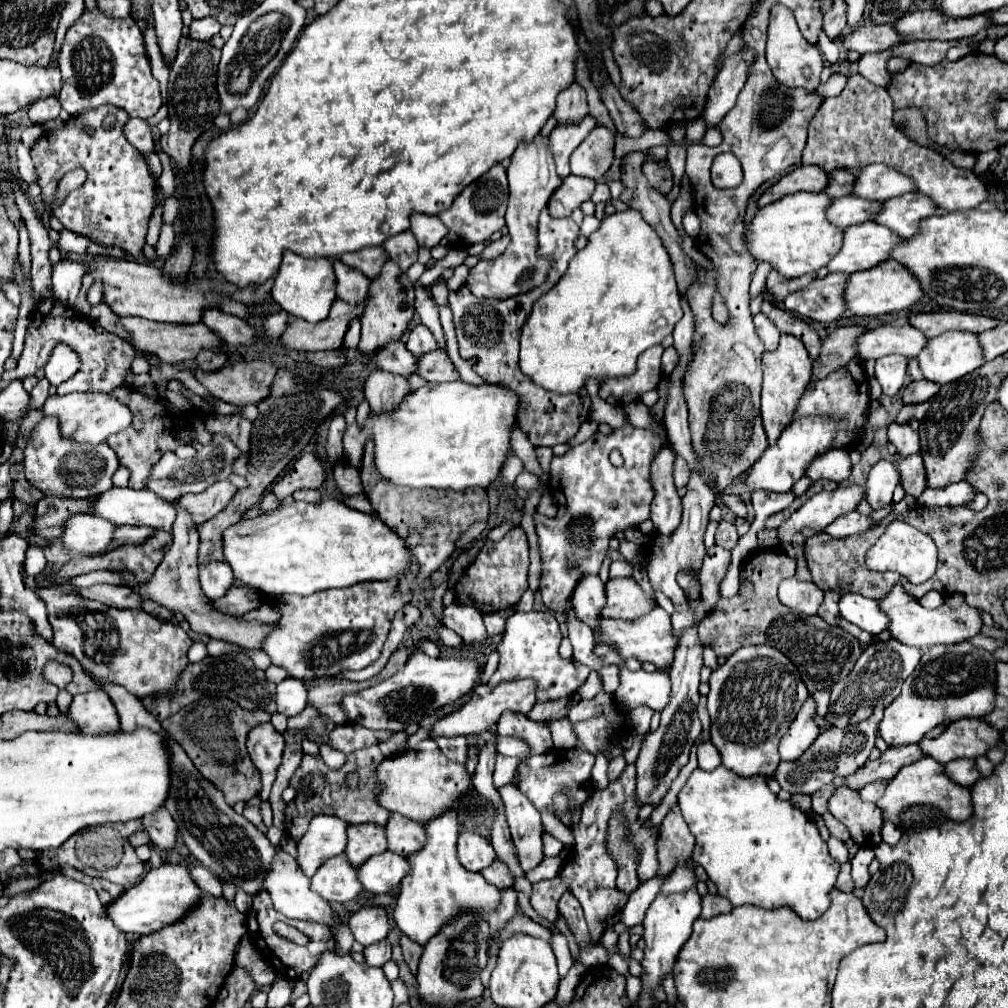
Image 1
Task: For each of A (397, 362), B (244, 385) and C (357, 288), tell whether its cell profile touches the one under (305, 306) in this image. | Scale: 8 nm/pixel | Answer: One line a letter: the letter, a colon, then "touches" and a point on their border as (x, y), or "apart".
A: apart
B: apart
C: touches (335, 277)

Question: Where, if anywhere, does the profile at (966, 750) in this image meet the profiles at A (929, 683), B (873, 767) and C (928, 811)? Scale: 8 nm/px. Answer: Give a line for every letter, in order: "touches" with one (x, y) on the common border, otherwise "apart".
A: touches (966, 717)
B: touches (923, 749)
C: touches (937, 760)

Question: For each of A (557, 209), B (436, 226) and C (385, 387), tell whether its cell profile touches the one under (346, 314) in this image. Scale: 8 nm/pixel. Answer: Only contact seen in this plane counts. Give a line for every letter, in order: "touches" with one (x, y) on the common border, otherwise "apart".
A: apart
B: apart
C: apart

